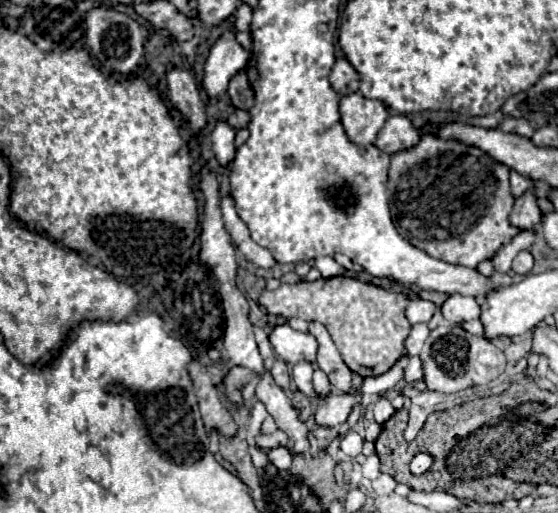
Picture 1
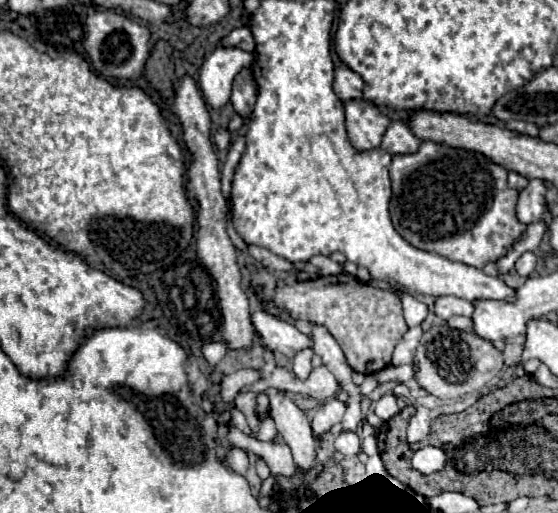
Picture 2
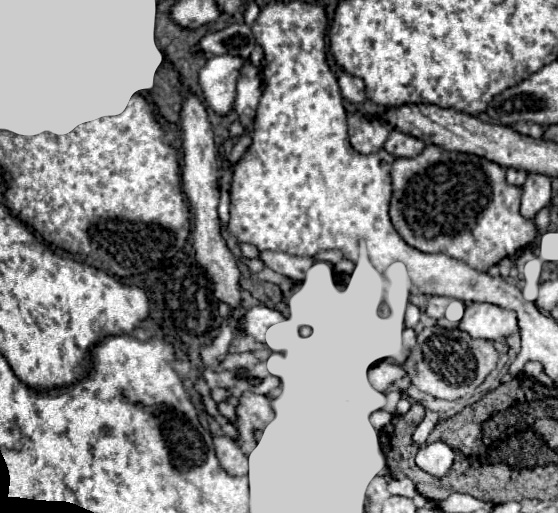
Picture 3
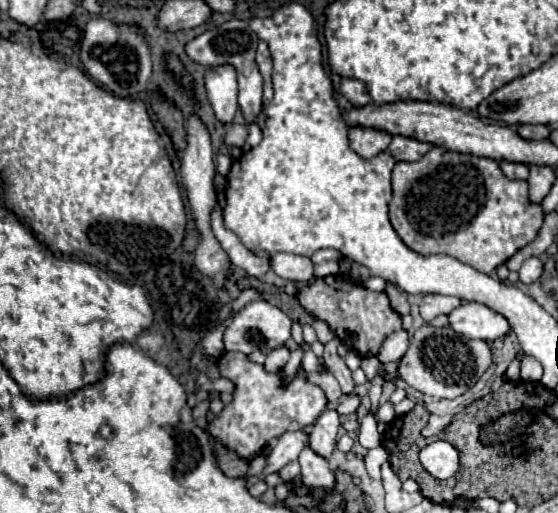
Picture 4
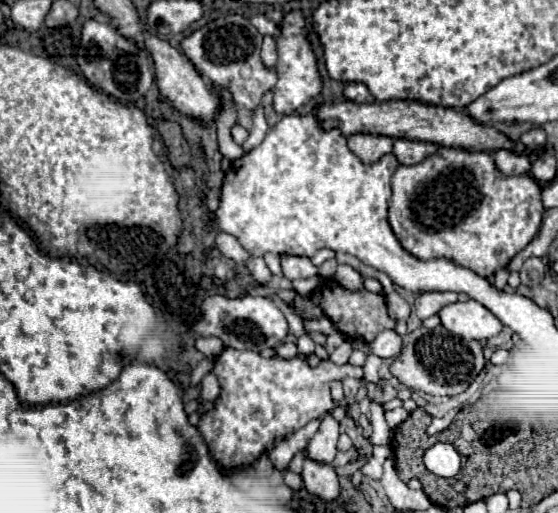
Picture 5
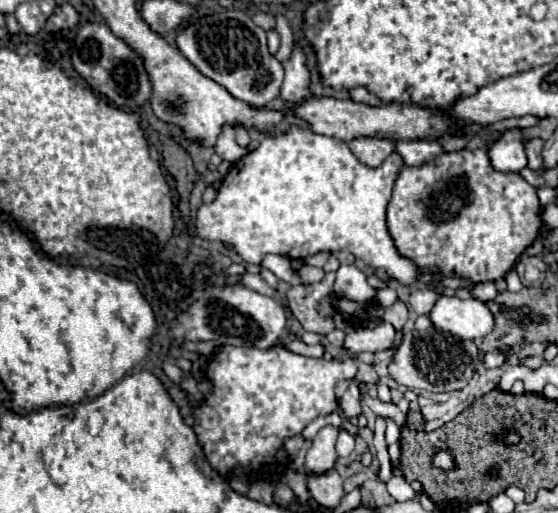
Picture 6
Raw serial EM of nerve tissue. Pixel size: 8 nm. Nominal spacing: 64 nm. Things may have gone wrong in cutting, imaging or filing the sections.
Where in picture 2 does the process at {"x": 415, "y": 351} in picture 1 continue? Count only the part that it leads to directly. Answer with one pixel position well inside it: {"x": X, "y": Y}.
{"x": 405, "y": 350}

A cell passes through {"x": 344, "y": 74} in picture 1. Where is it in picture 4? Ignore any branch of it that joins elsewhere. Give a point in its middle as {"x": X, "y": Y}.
{"x": 354, "y": 90}

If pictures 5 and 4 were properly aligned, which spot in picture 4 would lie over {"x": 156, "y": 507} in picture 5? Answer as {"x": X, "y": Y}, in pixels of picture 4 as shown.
{"x": 156, "y": 507}

